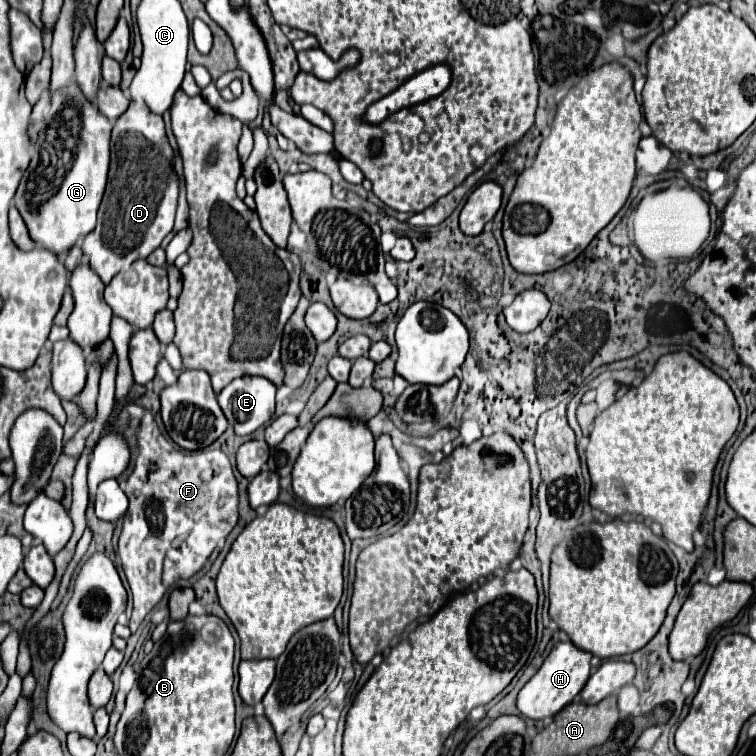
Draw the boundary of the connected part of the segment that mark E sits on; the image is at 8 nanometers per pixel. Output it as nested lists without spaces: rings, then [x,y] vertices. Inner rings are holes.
[[[263,376],[235,378],[219,392],[219,406],[239,436],[249,436],[275,414],[275,384]]]

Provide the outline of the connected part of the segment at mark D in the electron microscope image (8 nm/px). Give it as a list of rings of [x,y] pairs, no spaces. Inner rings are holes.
[[[131,102],[127,112],[115,122],[111,130],[111,170],[109,170],[107,190],[99,208],[97,226],[83,240],[83,254],[105,284],[119,270],[133,264],[133,260],[147,258],[155,248],[159,248],[163,238],[173,230],[177,192],[179,192],[179,180],[173,168],[173,150],[165,134],[163,116],[153,114],[143,102]]]

